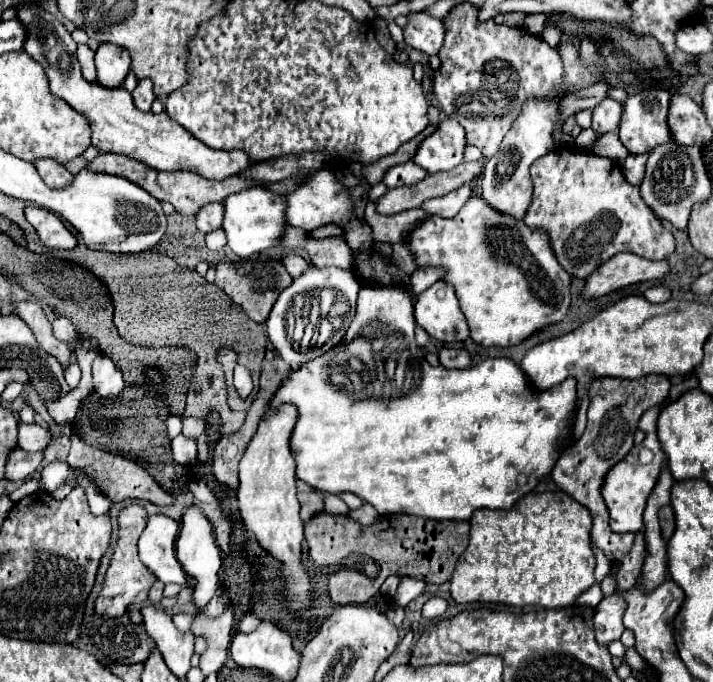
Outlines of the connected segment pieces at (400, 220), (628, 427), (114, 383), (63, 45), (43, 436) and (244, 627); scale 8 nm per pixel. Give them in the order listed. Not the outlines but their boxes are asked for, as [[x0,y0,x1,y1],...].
[[366,203,432,243],[554,375,670,561],[92,355,126,397],[16,5,254,181],[18,421,52,451],[236,613,260,633]]

